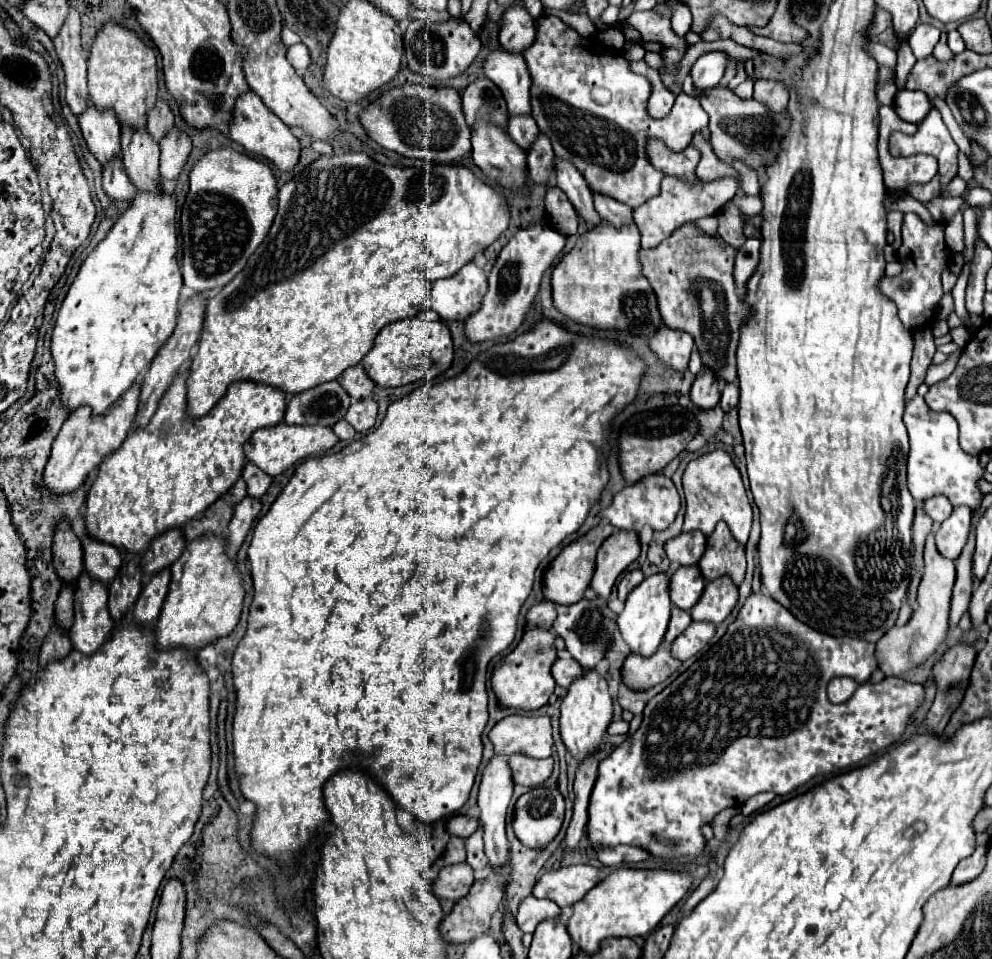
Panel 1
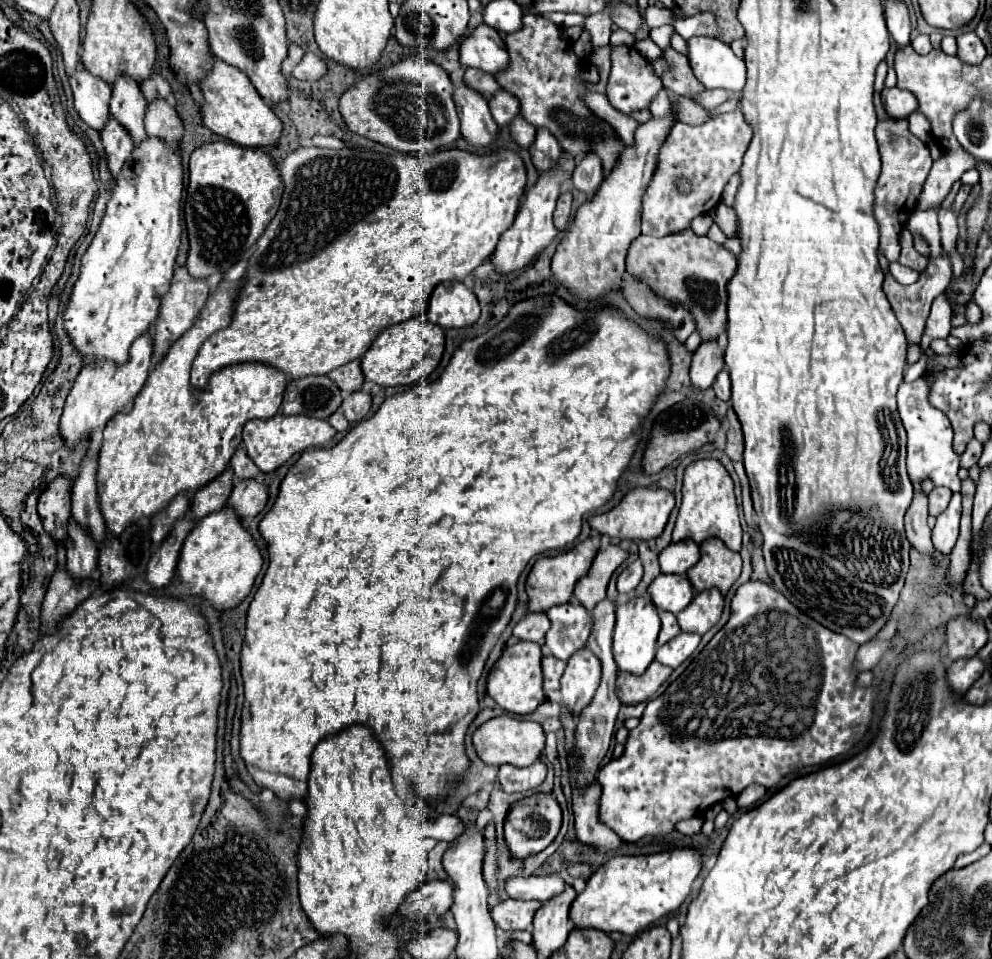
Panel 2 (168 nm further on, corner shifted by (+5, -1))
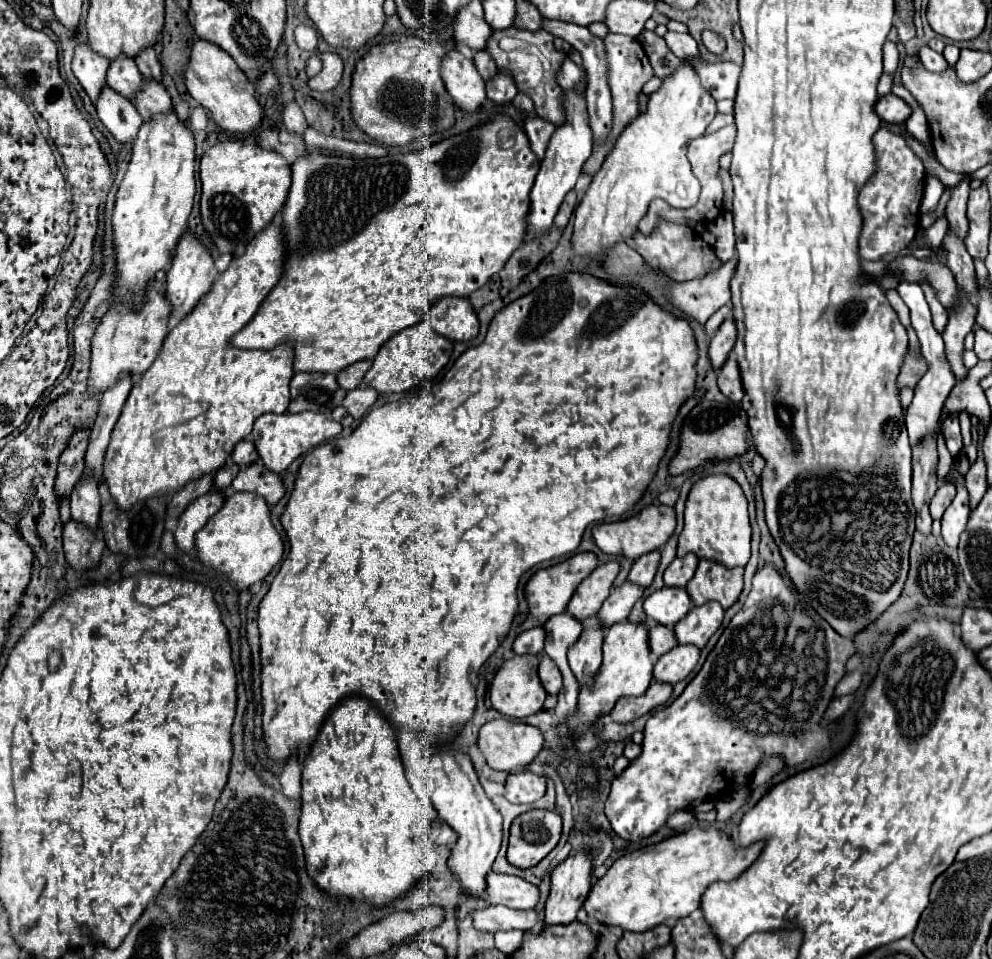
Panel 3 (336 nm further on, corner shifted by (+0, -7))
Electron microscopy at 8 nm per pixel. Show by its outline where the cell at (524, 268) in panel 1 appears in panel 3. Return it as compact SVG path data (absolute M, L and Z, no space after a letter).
M565 92L565 96L567 96L567 102L565 102L567 120L563 126L559 126L555 130L551 144L547 146L545 158L541 162L541 170L537 174L535 186L531 190L531 210L527 214L527 240L541 238L551 232L553 218L555 218L563 198L567 196L567 192L571 192L575 188L575 182L583 170L583 164L591 156L593 142L591 142L591 130L589 130L589 122L587 122L585 100L577 98L573 92Z

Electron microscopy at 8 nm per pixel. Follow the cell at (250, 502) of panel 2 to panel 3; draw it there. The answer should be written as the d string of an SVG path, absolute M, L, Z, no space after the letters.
M261 462L243 468L231 486L235 492L255 492L257 496L265 498L267 506L275 506L285 494L281 478L267 470Z

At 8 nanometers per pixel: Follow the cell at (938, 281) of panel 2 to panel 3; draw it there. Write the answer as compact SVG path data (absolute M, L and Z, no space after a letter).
M961 182L953 188L953 198L947 204L945 216L949 220L949 230L955 232L961 240L965 240L969 232L969 220L967 220L967 196L969 196L969 182Z

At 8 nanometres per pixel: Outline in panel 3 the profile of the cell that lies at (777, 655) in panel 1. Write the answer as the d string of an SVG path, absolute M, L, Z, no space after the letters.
M771 564L759 568L743 608L723 630L703 668L673 704L651 714L643 730L641 754L611 782L605 816L613 832L629 842L647 838L665 826L671 814L689 810L693 802L719 800L729 790L749 786L765 758L777 756L787 768L819 758L835 736L835 730L823 726L821 720L853 654L853 642L839 636L815 610L801 606L795 592Z

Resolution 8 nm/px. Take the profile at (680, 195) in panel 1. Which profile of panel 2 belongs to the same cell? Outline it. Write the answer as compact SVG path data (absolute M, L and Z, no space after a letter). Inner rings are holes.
M740 108L728 114L718 114L704 126L688 126L678 122L666 146L662 148L660 166L642 200L642 234L666 236L680 232L686 230L696 216L712 212L720 204L720 196L728 178L738 172L750 138L752 134L742 118ZM674 176L692 178L692 192L678 196L678 202L670 202L670 178Z

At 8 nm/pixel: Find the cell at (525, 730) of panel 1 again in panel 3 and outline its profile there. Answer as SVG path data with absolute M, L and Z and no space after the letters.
M501 718L501 720L491 720L485 726L481 726L477 746L483 752L487 766L491 766L493 770L513 772L517 768L527 768L537 758L537 754L543 748L543 734L535 726Z

